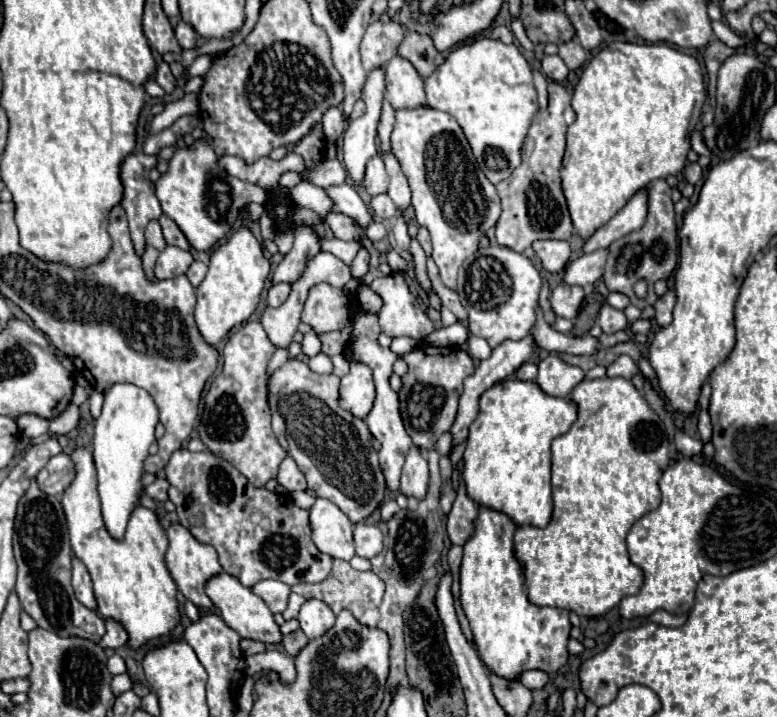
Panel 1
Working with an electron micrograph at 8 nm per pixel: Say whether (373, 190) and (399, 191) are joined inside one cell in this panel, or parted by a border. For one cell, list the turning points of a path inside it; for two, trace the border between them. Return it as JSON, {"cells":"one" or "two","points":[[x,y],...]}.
{"cells":"two","points":[[381,154],[382,160],[385,164],[386,172],[389,176],[389,188],[387,193]]}

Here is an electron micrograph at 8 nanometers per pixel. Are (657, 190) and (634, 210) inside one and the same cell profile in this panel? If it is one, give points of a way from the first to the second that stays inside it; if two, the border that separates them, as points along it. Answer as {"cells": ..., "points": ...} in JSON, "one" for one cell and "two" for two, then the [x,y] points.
{"cells":"two","points":[[607,249],[613,243],[619,242],[621,237],[639,230],[645,224],[648,203],[647,193],[642,190]]}

